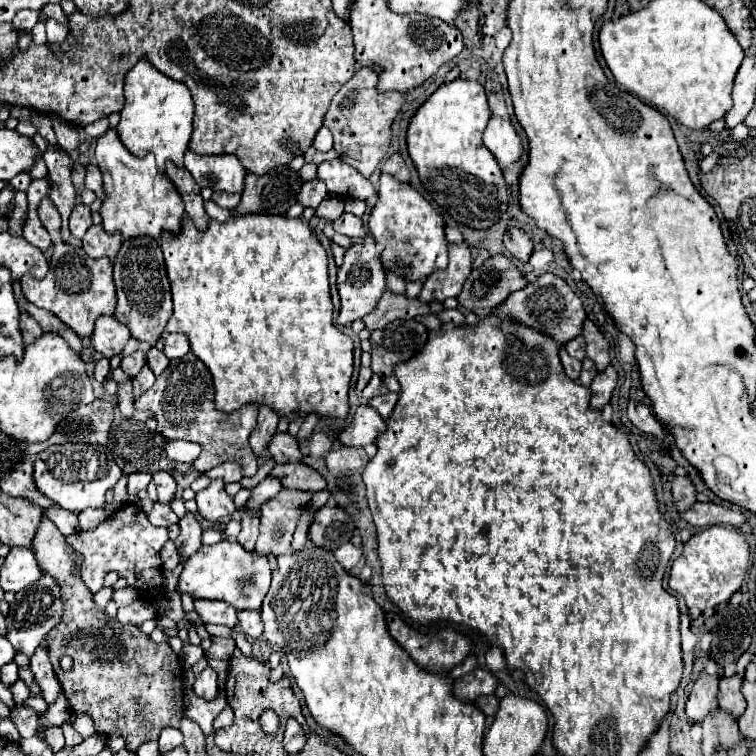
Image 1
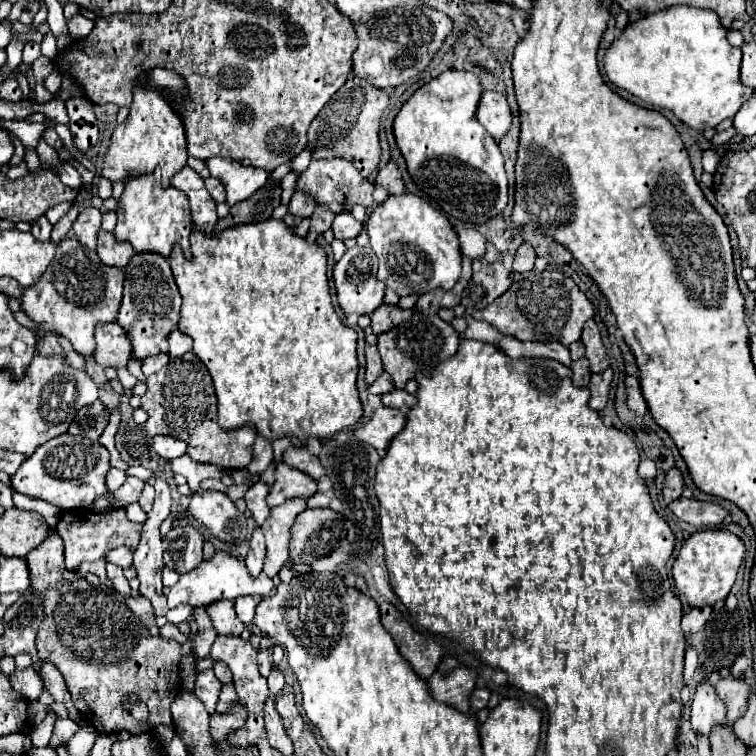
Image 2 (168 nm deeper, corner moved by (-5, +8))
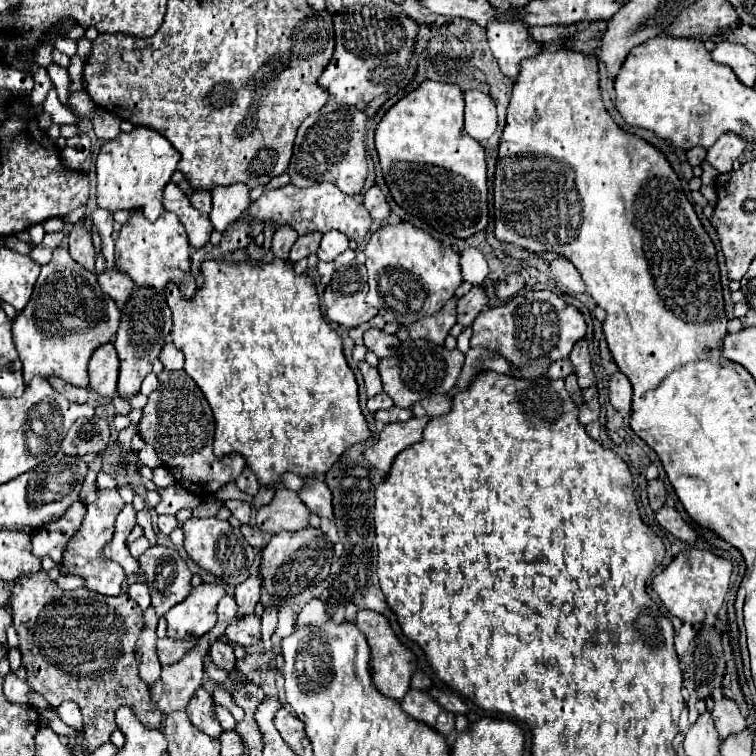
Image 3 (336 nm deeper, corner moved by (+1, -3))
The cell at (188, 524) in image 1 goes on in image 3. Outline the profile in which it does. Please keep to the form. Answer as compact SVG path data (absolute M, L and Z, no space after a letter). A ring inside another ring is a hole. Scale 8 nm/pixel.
M154 545L146 549L138 561L148 577L152 605L158 615L164 615L190 593L192 571L176 547Z

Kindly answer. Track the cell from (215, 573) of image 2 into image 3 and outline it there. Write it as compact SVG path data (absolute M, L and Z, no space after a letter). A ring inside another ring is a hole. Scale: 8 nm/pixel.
M200 583L188 595L188 599L174 605L164 617L168 621L168 635L182 639L188 633L202 637L216 625L216 605L226 595L226 589L218 583Z

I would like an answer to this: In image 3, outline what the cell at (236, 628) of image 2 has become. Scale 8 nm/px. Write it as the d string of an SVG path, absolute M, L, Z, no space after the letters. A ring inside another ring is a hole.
M214 639L210 643L210 657L212 661L224 669L224 671L232 671L232 667L236 665L236 659L234 659L234 653L232 653L232 645L226 643L224 639Z

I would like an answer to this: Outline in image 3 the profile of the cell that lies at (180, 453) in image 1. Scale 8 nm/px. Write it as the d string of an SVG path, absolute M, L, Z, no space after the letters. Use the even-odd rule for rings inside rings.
M144 445L144 449L140 449L138 457L140 457L140 461L142 461L146 467L150 467L150 469L162 467L162 461L160 461L160 457L156 455L156 451L152 449L152 445Z

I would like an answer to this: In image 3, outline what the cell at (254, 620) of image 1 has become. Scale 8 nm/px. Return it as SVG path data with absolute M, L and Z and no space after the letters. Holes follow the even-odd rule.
M226 595L226 597L218 603L216 613L218 613L218 621L228 621L228 619L236 617L236 613L238 613L236 599L234 599L234 597L230 597L230 595Z

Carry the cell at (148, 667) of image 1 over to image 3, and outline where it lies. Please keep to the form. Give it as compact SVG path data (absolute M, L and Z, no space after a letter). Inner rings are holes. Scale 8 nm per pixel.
M40 569L34 575L24 575L14 583L12 589L12 617L14 627L20 637L22 661L26 665L26 681L28 685L40 693L52 707L58 707L64 701L78 703L84 717L84 745L86 751L94 751L104 745L110 735L116 731L114 711L120 705L128 705L134 709L140 723L148 729L160 729L162 713L158 703L152 699L152 689L138 675L138 659L134 653L138 633L142 629L142 609L126 595L104 597L100 593L88 589L64 591L54 581L50 581L48 573Z

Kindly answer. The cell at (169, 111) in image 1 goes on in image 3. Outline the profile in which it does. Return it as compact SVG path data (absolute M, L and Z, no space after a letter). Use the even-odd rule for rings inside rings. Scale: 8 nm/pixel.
M136 125L130 133L120 133L116 139L110 139L102 145L96 161L96 187L98 187L98 207L108 209L136 209L140 207L144 217L156 221L162 207L162 191L170 183L172 173L176 171L180 153L172 143L150 127Z

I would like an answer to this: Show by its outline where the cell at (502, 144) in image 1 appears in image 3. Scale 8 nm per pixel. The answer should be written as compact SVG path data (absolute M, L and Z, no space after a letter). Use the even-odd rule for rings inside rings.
M466 91L466 133L486 145L498 127L496 105L490 95L482 91Z

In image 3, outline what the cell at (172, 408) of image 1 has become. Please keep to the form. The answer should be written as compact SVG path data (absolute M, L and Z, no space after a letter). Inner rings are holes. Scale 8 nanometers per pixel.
M164 369L158 375L158 381L160 385L148 395L148 403L138 423L140 437L144 437L144 441L156 449L178 485L194 491L200 497L208 497L226 483L232 483L242 473L246 459L240 453L228 453L224 457L214 455L214 417L208 401L204 399L200 387L194 383L192 377L188 377L182 369Z

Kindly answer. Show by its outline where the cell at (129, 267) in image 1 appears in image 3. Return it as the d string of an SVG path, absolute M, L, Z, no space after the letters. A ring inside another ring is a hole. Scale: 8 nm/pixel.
M134 287L130 299L124 305L122 321L116 333L116 351L120 359L120 377L118 377L118 393L128 399L140 391L140 383L148 373L152 373L152 361L160 355L166 337L172 331L172 313L166 303L162 291L154 287Z

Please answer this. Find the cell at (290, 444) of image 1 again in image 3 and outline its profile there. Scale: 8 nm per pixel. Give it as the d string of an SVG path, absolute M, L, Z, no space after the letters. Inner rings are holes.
M308 477L308 479L304 479L306 483L304 483L304 487L298 491L298 495L300 495L300 499L304 501L304 505L312 511L312 513L316 513L318 517L328 517L328 519L332 519L334 515L332 515L332 493L330 493L330 489L326 487L326 483L322 483L322 481L316 481L314 477Z

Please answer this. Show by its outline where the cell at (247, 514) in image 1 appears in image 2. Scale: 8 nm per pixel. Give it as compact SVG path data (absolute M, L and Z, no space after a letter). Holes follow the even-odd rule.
M258 528L254 534L252 534L252 540L250 540L250 552L246 556L246 568L250 572L250 576L258 576L262 572L262 562L264 562L264 556L266 556L266 544L264 544L264 536L262 536L262 530Z

